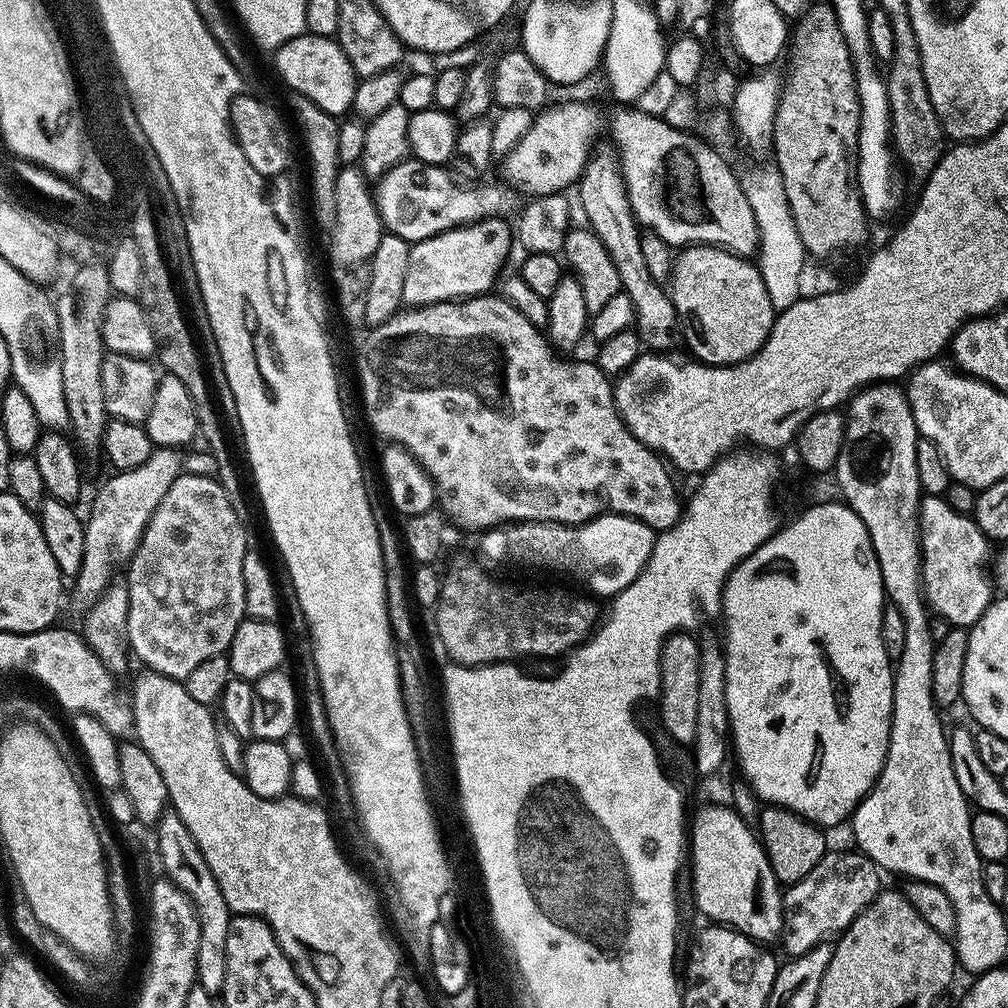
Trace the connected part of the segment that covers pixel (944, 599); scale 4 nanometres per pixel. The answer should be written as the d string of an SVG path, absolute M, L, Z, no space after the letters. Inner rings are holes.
M924 496L920 501L920 551L922 553L922 587L924 590L925 601L933 613L937 617L943 617L946 623L950 624L956 630L971 630L975 628L978 623L986 614L986 610L994 602L994 580L990 575L990 556L988 560L988 548L990 542L982 534L982 530L976 525L975 519L971 515L963 516L960 512L955 512L954 509L948 505L947 499L939 496Z

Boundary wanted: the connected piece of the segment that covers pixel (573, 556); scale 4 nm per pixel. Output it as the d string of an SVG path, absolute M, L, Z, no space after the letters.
M604 513L603 516L599 516L598 519L592 520L590 523L581 525L566 525L566 524L505 524L502 528L494 528L483 533L482 539L484 540L480 544L480 548L484 551L484 556L492 564L521 564L524 568L545 568L548 572L569 572L570 575L580 578L588 582L592 593L595 597L606 598L606 600L612 600L620 596L629 589L630 586L637 581L637 579L647 571L647 568L651 565L654 558L653 550L658 539L658 534L653 531L652 528L646 526L641 520L636 520L630 516L614 515L612 513Z

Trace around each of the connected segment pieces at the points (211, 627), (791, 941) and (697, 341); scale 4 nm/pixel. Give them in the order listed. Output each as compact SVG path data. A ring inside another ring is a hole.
M182 473L169 490L166 498L161 502L161 506L155 511L149 523L142 542L136 554L129 563L128 584L126 583L126 594L130 598L130 614L127 618L127 629L130 635L131 653L144 664L144 668L151 672L170 677L171 680L186 682L194 672L208 662L210 658L223 656L232 647L234 636L240 626L247 619L248 607L246 606L245 588L245 558L250 550L248 544L248 534L243 526L243 519L233 510L232 499L220 482L211 476L190 475Z
M859 850L829 851L828 857L802 882L791 885L783 893L784 934L782 945L789 957L810 954L820 944L835 941L878 899L882 891L882 870Z
M694 244L685 247L681 252L684 253L681 256L679 253L674 260L672 279L670 281L670 295L682 328L684 324L684 338L682 334L682 340L688 343L689 350L696 355L693 357L699 363L709 366L731 366L733 364L744 364L747 360L752 359L753 356L758 355L764 343L770 338L772 327L775 326L778 315L774 306L771 304L770 294L767 293L766 282L763 281L763 274L760 272L759 267L751 259L736 256L734 253L728 252L725 248L715 248L713 244Z

